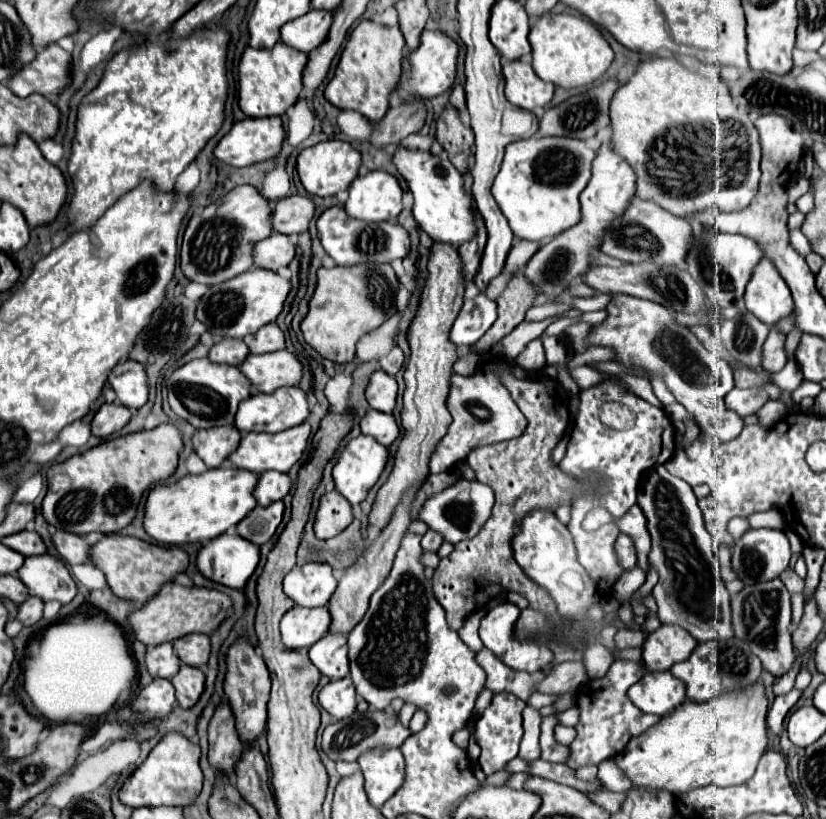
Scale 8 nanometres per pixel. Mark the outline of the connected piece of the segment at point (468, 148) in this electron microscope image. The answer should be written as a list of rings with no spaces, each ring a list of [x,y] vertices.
[[[451,105],[437,121],[437,141],[447,151],[449,161],[465,175],[473,155],[473,131],[461,121],[461,115]]]

